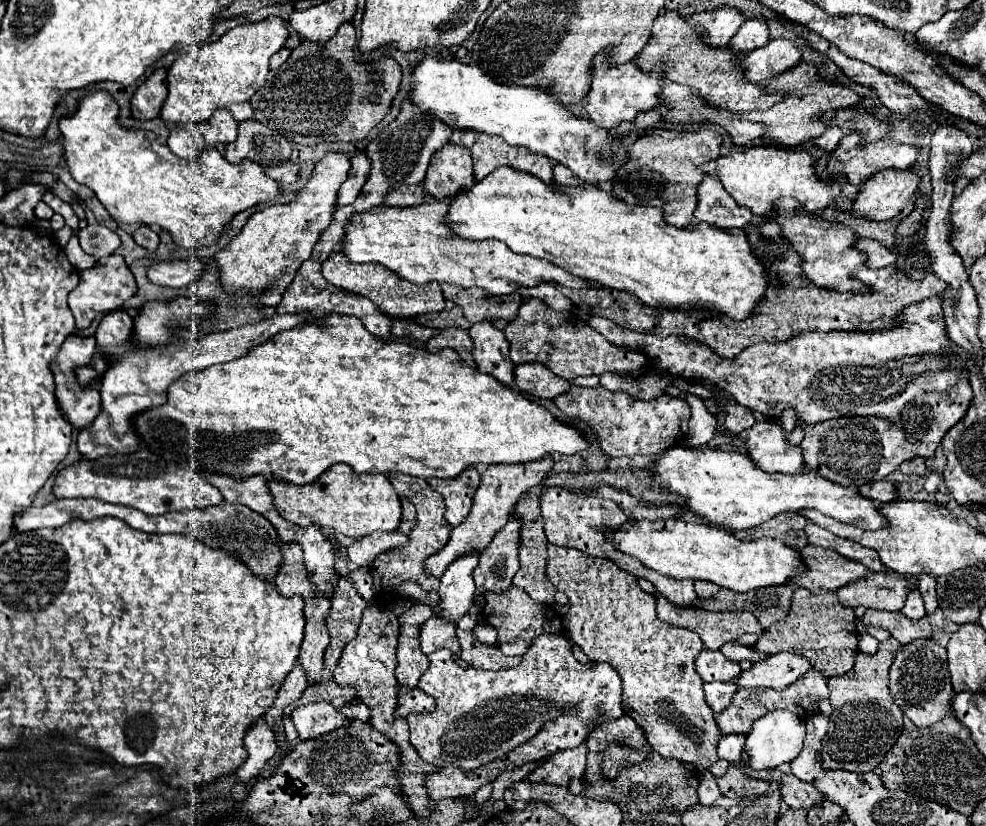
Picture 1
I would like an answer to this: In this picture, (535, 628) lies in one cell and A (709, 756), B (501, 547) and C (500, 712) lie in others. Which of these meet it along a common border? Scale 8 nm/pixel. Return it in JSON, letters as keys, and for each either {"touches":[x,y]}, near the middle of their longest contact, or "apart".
{"A":{"touches":[563,626]},"B":{"touches":[497,590]},"C":{"touches":[549,631]}}

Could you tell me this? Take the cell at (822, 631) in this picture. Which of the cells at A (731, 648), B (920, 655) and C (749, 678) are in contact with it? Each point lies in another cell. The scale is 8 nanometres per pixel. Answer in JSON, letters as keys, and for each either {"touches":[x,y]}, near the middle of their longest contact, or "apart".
{"A":{"touches":[759,650]},"B":"apart","C":{"touches":[794,653]}}

